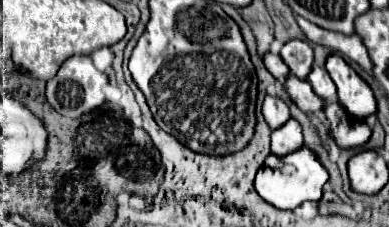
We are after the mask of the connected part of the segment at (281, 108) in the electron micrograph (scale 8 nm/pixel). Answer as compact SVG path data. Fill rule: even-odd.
M265 96L261 112L263 112L265 122L269 124L269 128L271 128L271 130L281 128L281 126L291 118L291 116L289 116L289 108L287 108L287 104L285 104L281 98Z

